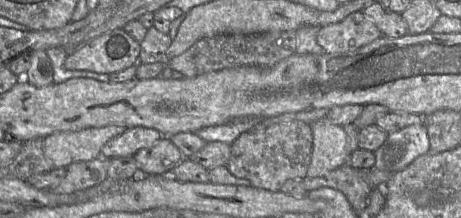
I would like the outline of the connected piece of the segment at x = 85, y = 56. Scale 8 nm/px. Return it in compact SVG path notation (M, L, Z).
M123 29L93 38L68 53L64 66L68 70L112 74L138 63L140 43Z

